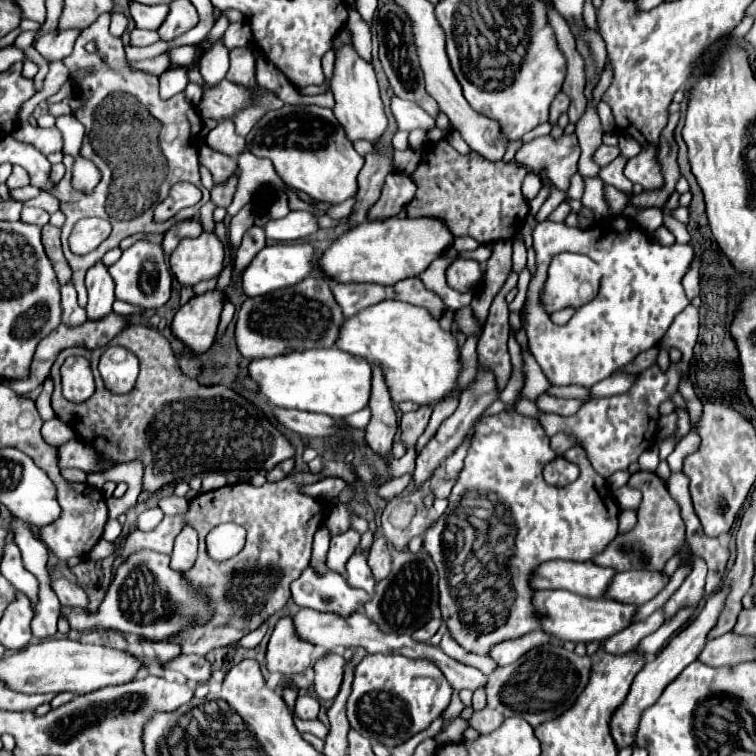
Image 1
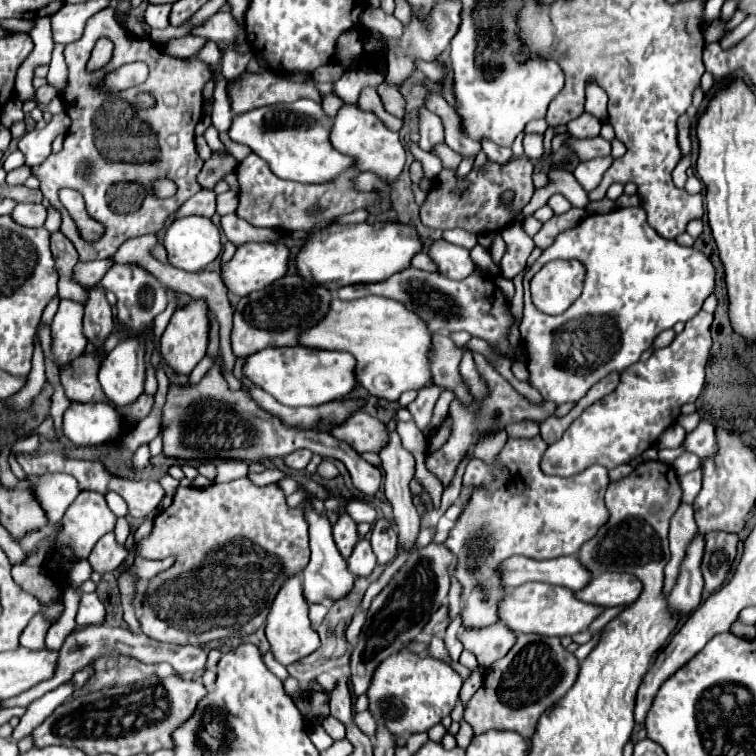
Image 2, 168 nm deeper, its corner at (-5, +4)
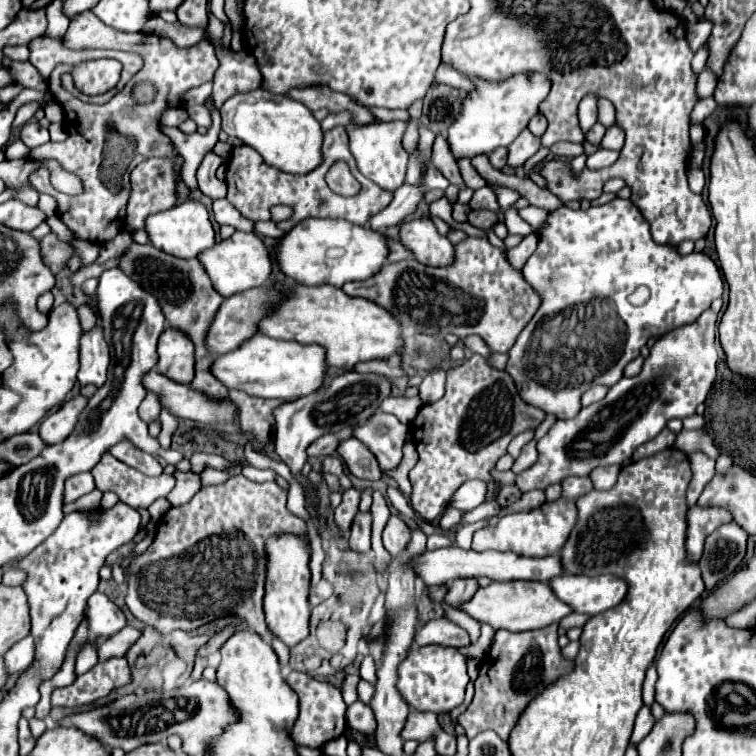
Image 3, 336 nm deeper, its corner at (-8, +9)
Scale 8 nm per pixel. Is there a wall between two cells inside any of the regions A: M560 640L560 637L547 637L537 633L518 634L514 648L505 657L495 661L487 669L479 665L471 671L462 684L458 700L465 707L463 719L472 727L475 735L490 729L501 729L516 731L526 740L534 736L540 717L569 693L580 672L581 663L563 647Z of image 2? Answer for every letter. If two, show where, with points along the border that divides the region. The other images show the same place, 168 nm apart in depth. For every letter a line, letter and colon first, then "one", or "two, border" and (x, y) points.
A: two, border (485, 669), (482, 673), (483, 681), (481, 685), (466, 702), (465, 707)

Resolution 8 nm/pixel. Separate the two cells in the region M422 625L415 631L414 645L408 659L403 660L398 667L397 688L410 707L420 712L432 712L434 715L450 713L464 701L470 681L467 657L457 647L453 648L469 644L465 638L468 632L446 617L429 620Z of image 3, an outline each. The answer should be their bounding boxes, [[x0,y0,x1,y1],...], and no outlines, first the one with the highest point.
[[414,617,469,647],[397,644,470,715]]

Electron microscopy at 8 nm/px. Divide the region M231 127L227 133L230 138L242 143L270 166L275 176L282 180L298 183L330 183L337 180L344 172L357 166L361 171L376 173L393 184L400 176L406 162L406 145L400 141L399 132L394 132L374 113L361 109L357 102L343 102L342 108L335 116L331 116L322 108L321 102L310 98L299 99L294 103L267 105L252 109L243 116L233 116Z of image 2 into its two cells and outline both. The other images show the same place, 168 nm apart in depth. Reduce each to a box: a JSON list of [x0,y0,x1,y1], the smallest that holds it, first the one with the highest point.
[[227,98,356,183],[330,102,407,184]]

